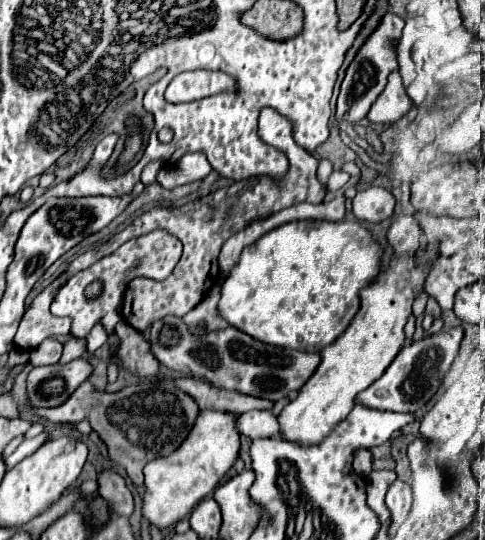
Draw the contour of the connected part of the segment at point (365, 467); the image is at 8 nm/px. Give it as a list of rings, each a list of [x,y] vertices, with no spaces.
[[[358,449],[354,453],[352,467],[358,475],[370,475],[370,471],[372,471],[372,453],[368,449]]]

